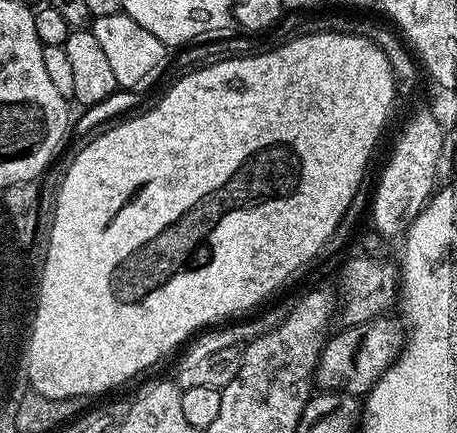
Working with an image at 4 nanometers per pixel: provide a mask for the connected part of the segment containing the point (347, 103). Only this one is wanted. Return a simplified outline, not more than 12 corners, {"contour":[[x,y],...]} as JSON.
{"contour":[[371,39],[183,75],[57,190],[34,394],[271,297],[398,97]]}

